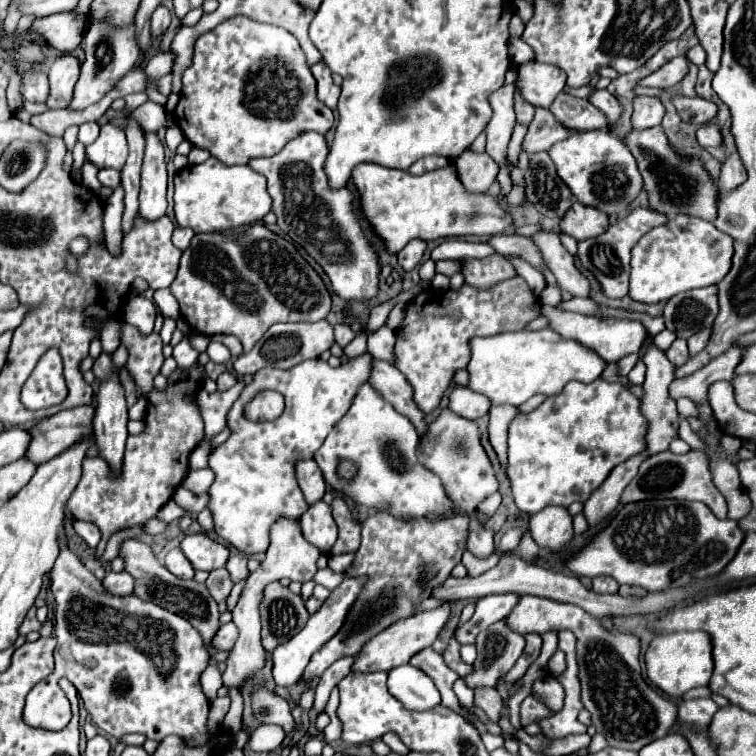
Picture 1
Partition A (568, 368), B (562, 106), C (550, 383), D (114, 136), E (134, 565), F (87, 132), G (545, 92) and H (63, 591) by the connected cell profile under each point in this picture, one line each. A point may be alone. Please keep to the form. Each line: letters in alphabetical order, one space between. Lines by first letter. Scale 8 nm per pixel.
A C
B
D
E
F
G
H

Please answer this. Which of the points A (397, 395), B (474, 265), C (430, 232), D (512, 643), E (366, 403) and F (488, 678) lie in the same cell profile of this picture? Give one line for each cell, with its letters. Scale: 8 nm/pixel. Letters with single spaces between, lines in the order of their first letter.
A
B
C
D F
E

